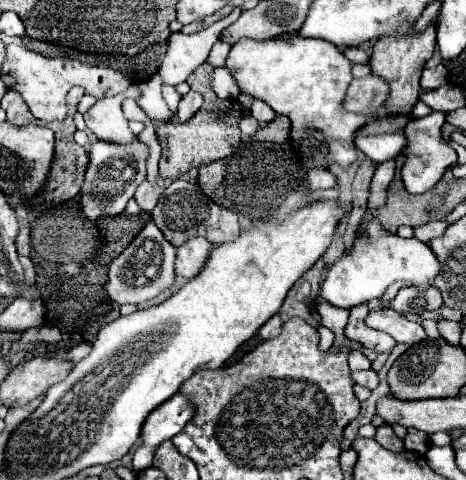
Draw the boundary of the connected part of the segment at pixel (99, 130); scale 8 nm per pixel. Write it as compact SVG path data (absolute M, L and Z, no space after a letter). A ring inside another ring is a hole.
M132 83L125 92L115 98L101 98L97 100L85 114L87 128L99 138L99 140L115 140L119 144L127 144L133 140L133 134L127 126L127 118L123 116L123 98L137 99L140 90L137 83ZM133 94L133 96L131 96Z

